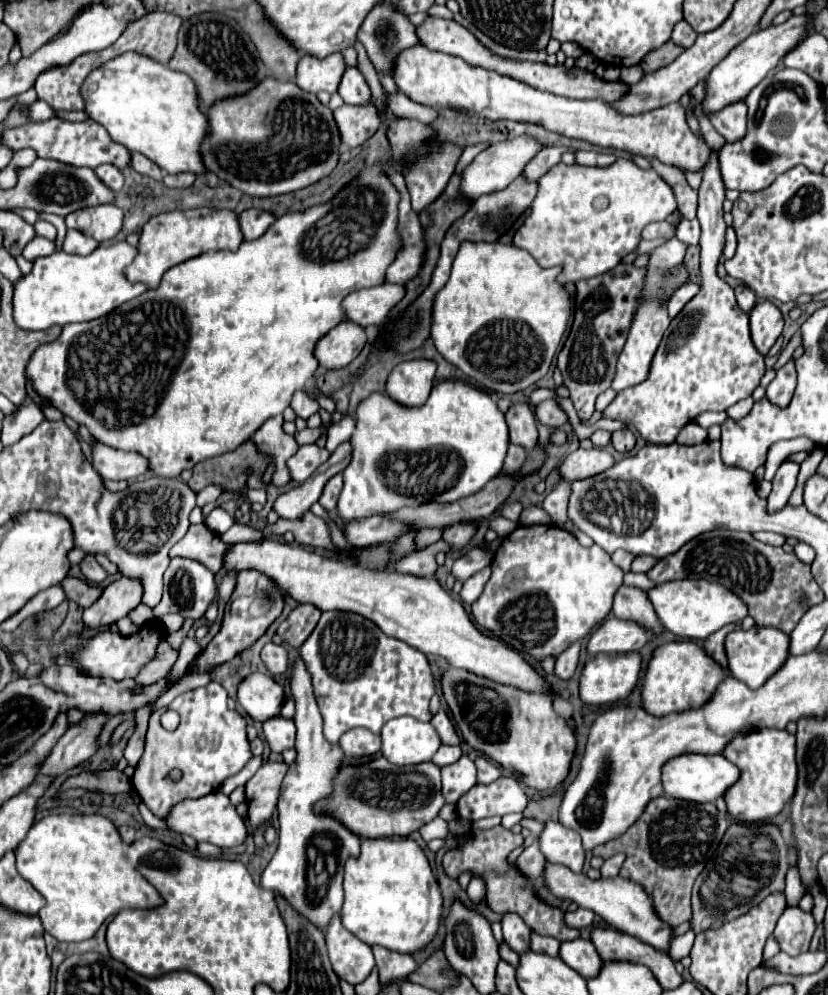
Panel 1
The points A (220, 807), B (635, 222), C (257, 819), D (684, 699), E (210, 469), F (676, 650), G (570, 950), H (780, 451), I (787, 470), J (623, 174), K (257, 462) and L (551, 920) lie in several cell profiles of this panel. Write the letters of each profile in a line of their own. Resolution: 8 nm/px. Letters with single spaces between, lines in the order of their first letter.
A
B J
C
D F
E K
G
H
I
L

